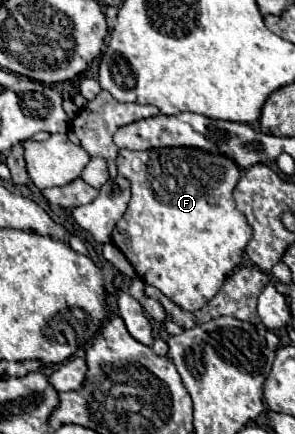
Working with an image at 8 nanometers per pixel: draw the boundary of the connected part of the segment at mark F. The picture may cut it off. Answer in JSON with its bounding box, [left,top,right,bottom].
[113,147,253,311]

